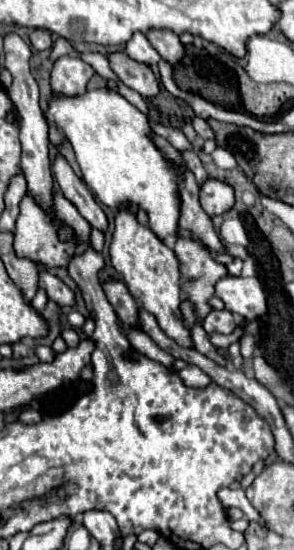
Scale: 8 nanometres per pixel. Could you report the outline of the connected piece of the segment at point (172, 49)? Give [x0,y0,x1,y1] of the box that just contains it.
[147,31,185,65]

